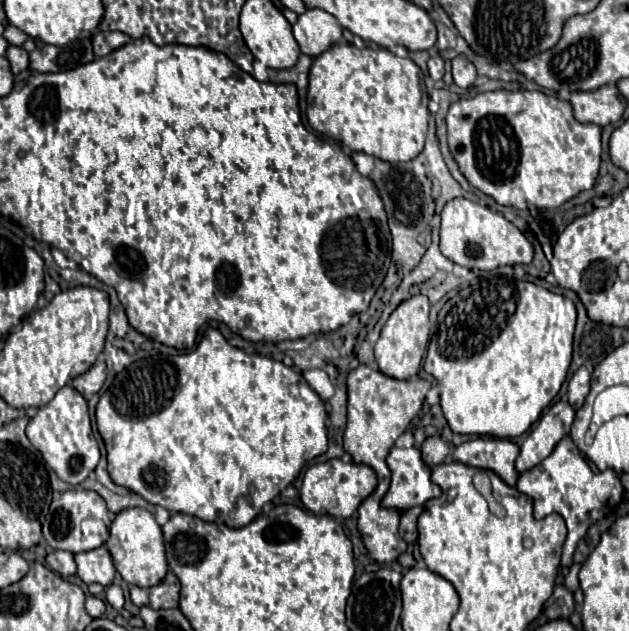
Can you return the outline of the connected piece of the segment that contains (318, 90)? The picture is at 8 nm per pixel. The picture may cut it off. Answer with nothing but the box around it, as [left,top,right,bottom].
[306,42,430,162]

